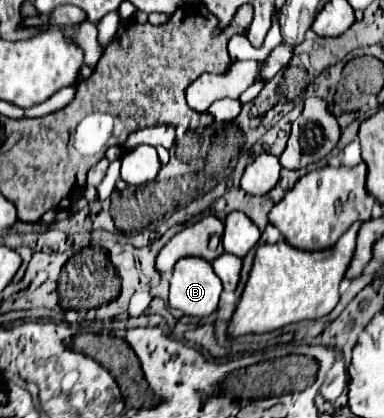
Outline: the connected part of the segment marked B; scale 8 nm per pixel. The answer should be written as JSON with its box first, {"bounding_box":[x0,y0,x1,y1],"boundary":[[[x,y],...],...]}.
{"bounding_box":[169,258,221,316],"boundary":[[[181,258],[173,268],[169,304],[187,316],[209,316],[217,308],[221,290],[221,280],[207,260]]]}

